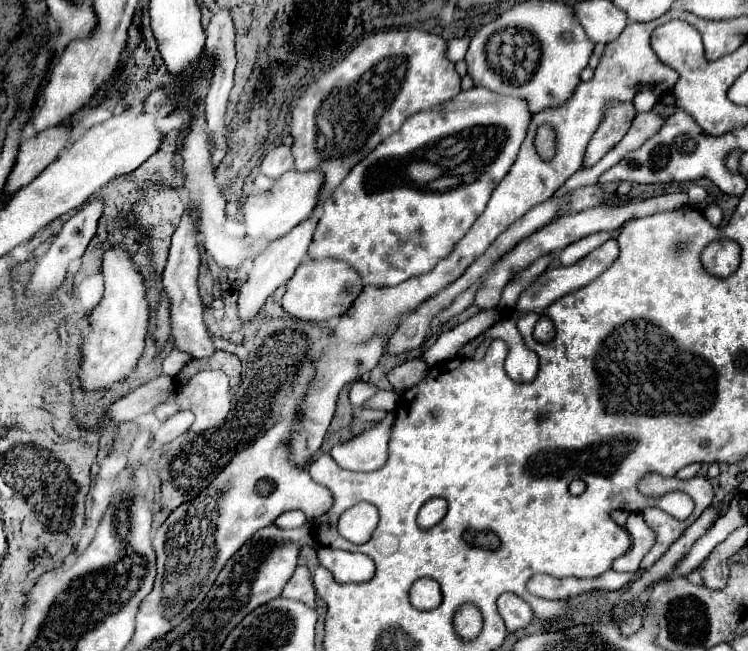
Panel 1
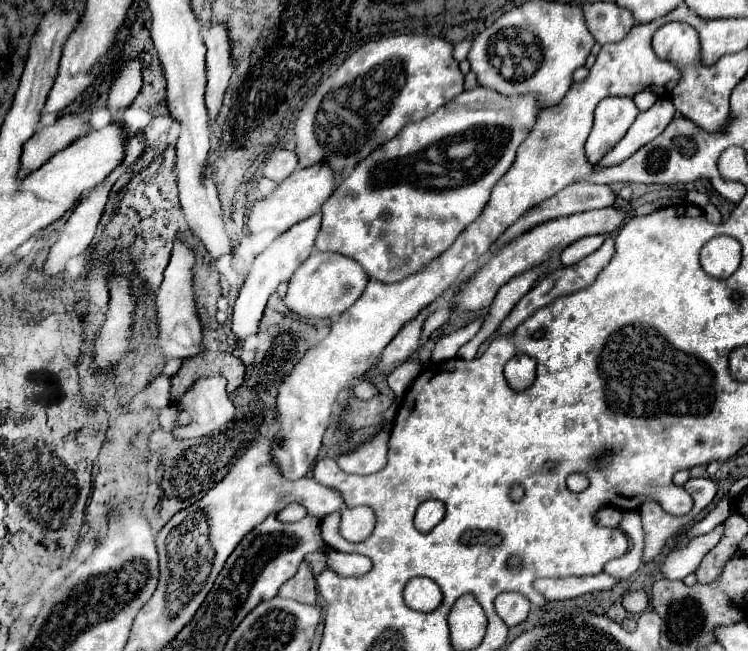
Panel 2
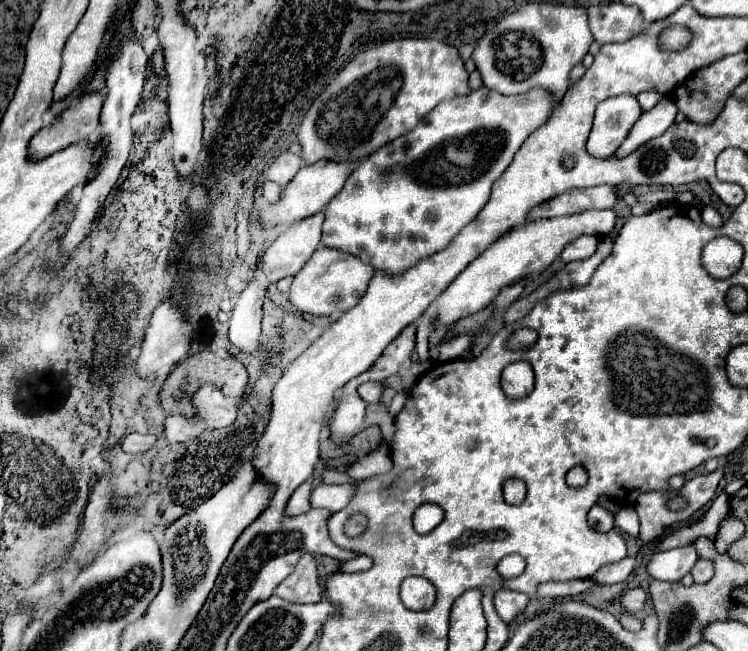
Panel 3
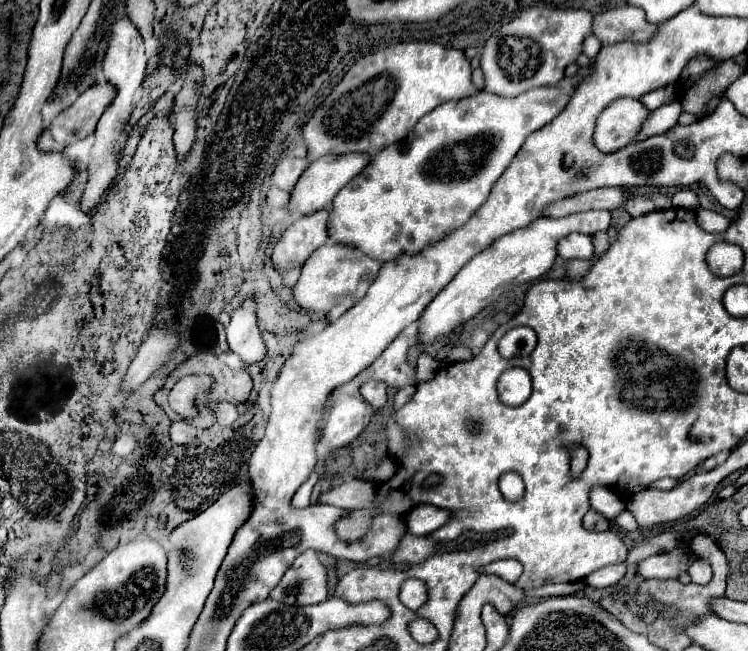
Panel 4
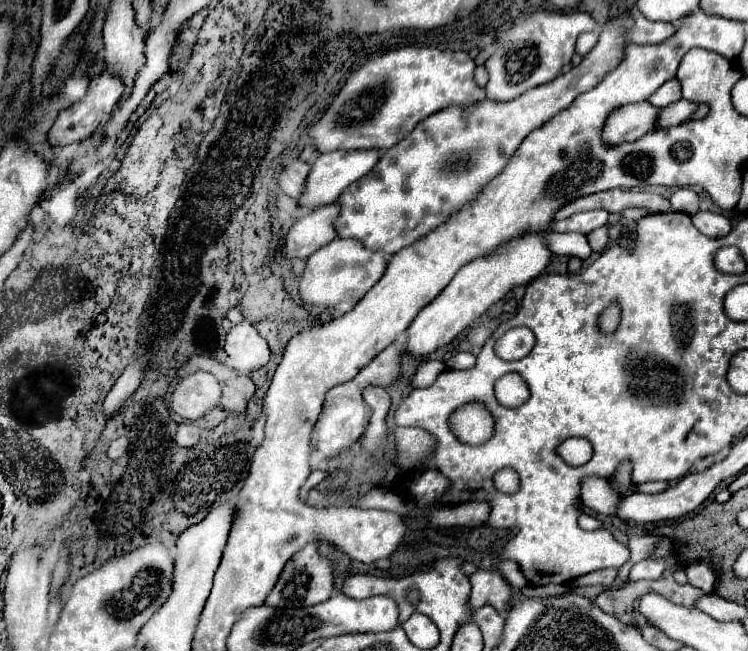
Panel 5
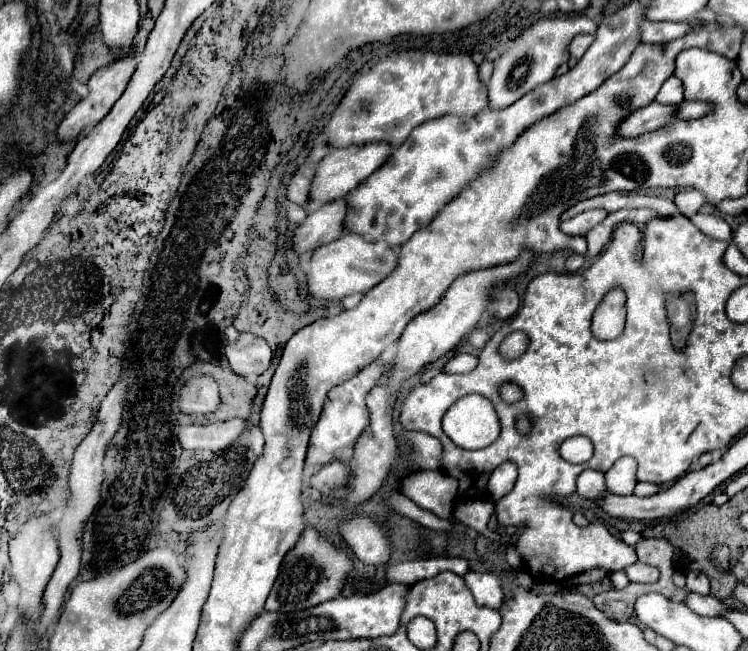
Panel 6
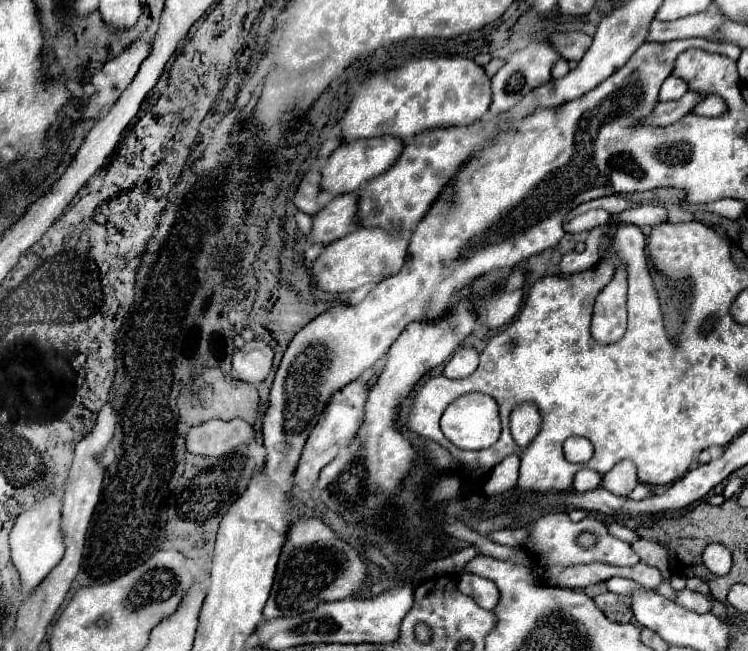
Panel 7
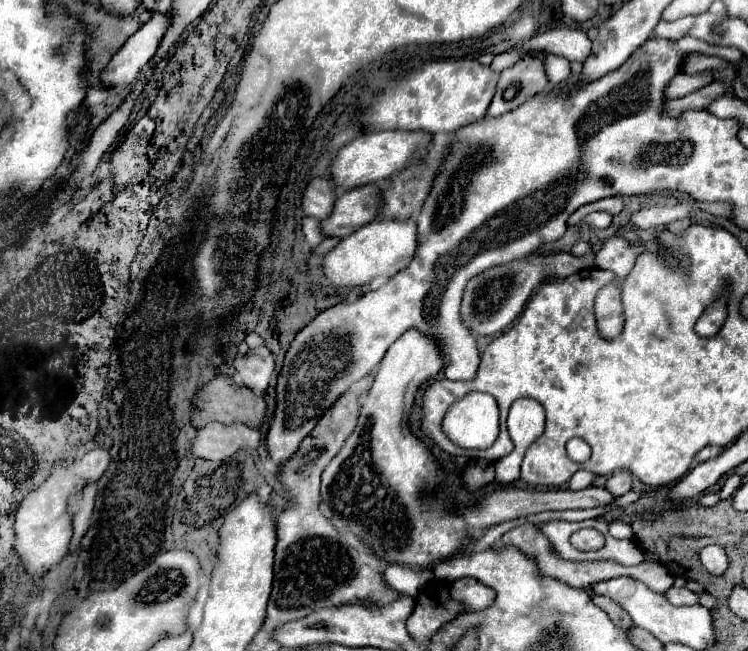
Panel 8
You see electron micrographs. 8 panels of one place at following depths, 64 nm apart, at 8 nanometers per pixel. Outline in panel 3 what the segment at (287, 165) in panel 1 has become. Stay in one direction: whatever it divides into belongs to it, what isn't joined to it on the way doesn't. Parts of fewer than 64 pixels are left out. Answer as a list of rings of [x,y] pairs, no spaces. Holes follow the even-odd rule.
[[[282,152],[270,166],[268,166],[268,172],[266,172],[266,178],[284,186],[288,184],[294,174],[304,166],[302,158],[298,154],[290,154],[290,152]]]

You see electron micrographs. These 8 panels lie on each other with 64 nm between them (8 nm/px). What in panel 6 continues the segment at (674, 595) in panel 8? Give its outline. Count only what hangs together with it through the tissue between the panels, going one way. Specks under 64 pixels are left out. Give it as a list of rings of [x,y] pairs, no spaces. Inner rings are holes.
[[[692,592],[686,598],[686,606],[692,608],[700,616],[724,616],[726,612],[730,612],[730,608],[722,600],[716,600],[712,594],[702,596],[702,594]]]

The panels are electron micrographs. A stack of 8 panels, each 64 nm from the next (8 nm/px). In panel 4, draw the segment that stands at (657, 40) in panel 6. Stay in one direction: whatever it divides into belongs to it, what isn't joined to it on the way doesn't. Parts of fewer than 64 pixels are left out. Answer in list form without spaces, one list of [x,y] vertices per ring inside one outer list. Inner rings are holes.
[[[624,4],[612,10],[604,10],[594,14],[592,34],[602,44],[614,44],[624,40],[646,42],[656,32],[656,24],[650,24],[644,12],[636,6]]]

